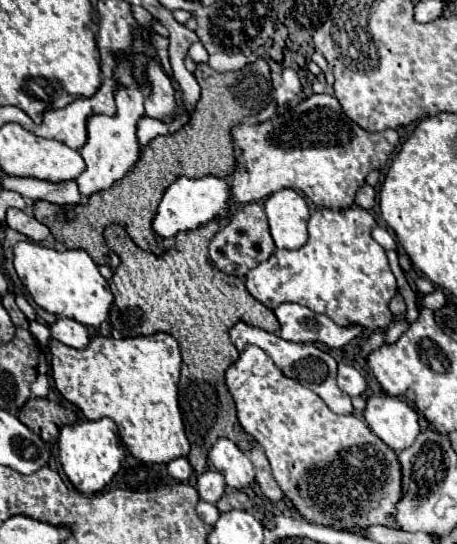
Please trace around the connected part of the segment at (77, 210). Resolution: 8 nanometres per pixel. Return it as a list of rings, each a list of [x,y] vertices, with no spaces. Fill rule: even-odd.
[[[256,59],[238,71],[218,73],[208,63],[198,63],[194,77],[202,87],[202,97],[188,121],[188,129],[182,127],[172,135],[154,137],[142,149],[138,163],[110,189],[92,193],[86,205],[54,205],[48,201],[34,203],[34,217],[40,223],[48,225],[52,235],[68,249],[84,249],[97,265],[108,265],[110,269],[116,269],[120,259],[106,245],[103,231],[110,223],[120,223],[138,247],[154,255],[162,255],[162,237],[154,233],[152,217],[156,215],[156,205],[160,203],[164,189],[172,185],[172,181],[176,181],[180,175],[186,175],[190,179],[208,175],[226,179],[234,171],[236,157],[230,139],[230,127],[246,121],[246,117],[256,115],[262,107],[268,105],[272,91],[270,67],[264,59]]]

